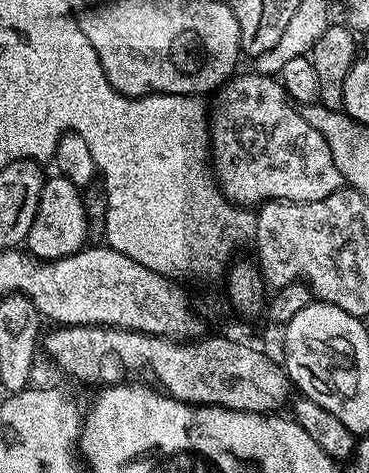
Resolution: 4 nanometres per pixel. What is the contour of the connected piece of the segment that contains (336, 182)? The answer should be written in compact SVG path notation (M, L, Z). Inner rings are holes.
M247 72L247 74L239 73L237 76L231 77L217 91L214 106L208 110L208 125L210 128L210 149L208 151L209 161L212 163L212 173L218 187L222 189L222 194L228 201L233 202L236 206L243 208L257 208L263 202L272 202L281 200L283 202L315 202L316 200L324 200L328 196L332 196L337 190L343 189L344 181L340 171L337 170L336 164L333 163L332 152L329 151L329 146L325 142L324 136L320 132L313 130L311 125L300 116L295 103L291 102L290 97L286 94L286 89L282 87L281 81L275 80L269 74L256 74Z

